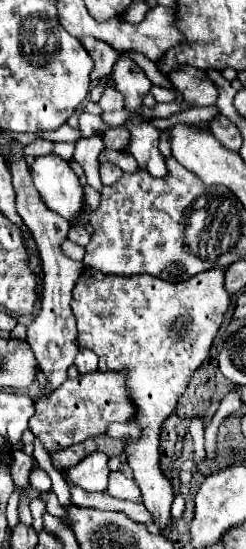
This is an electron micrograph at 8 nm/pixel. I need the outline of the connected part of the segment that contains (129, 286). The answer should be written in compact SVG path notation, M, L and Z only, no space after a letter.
M85 269L73 289L73 313L77 317L77 345L91 349L99 355L99 371L125 371L125 389L129 399L133 399L135 415L131 423L141 427L141 435L137 439L125 439L125 455L127 463L133 471L133 477L143 493L145 507L155 515L155 523L159 527L169 525L169 509L173 503L173 485L169 477L161 471L159 465L159 443L161 429L165 419L173 413L179 397L187 391L187 383L193 373L205 361L213 337L219 331L223 315L229 307L229 293L223 287L225 269L209 269L187 281L169 283L157 279L153 275L107 275L95 269Z

